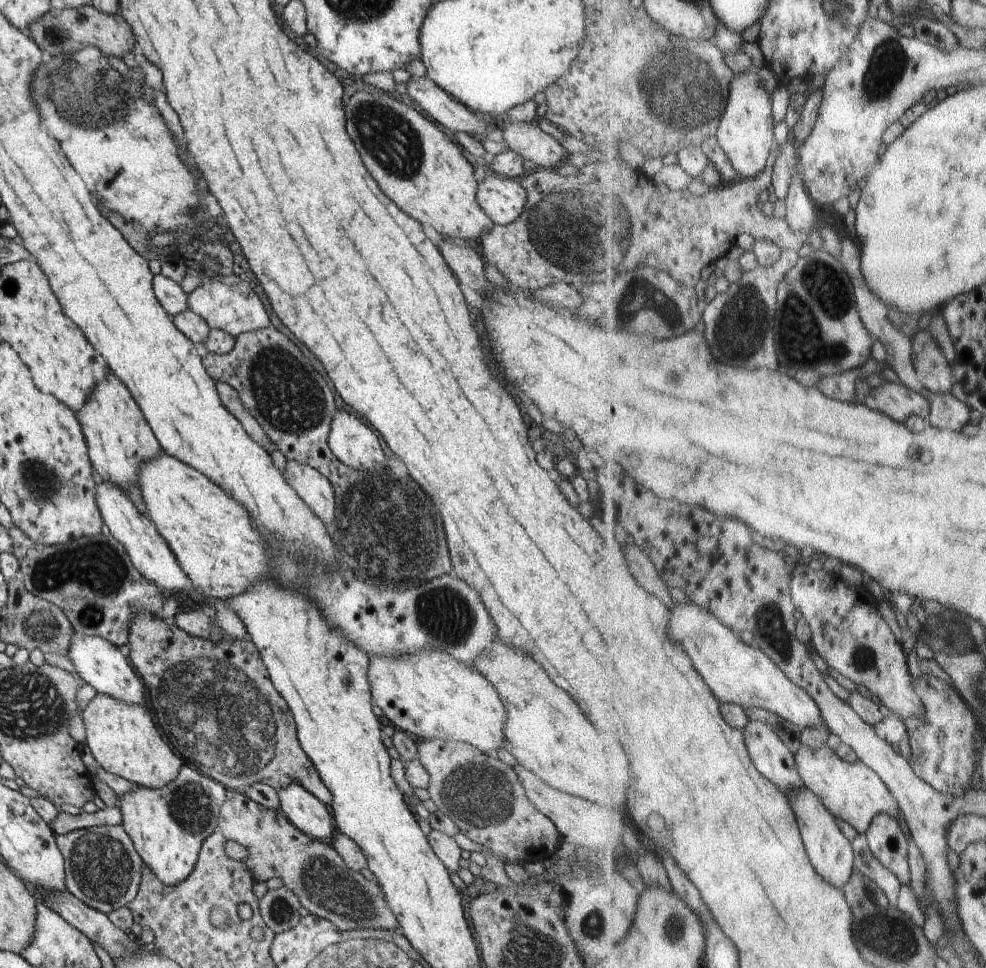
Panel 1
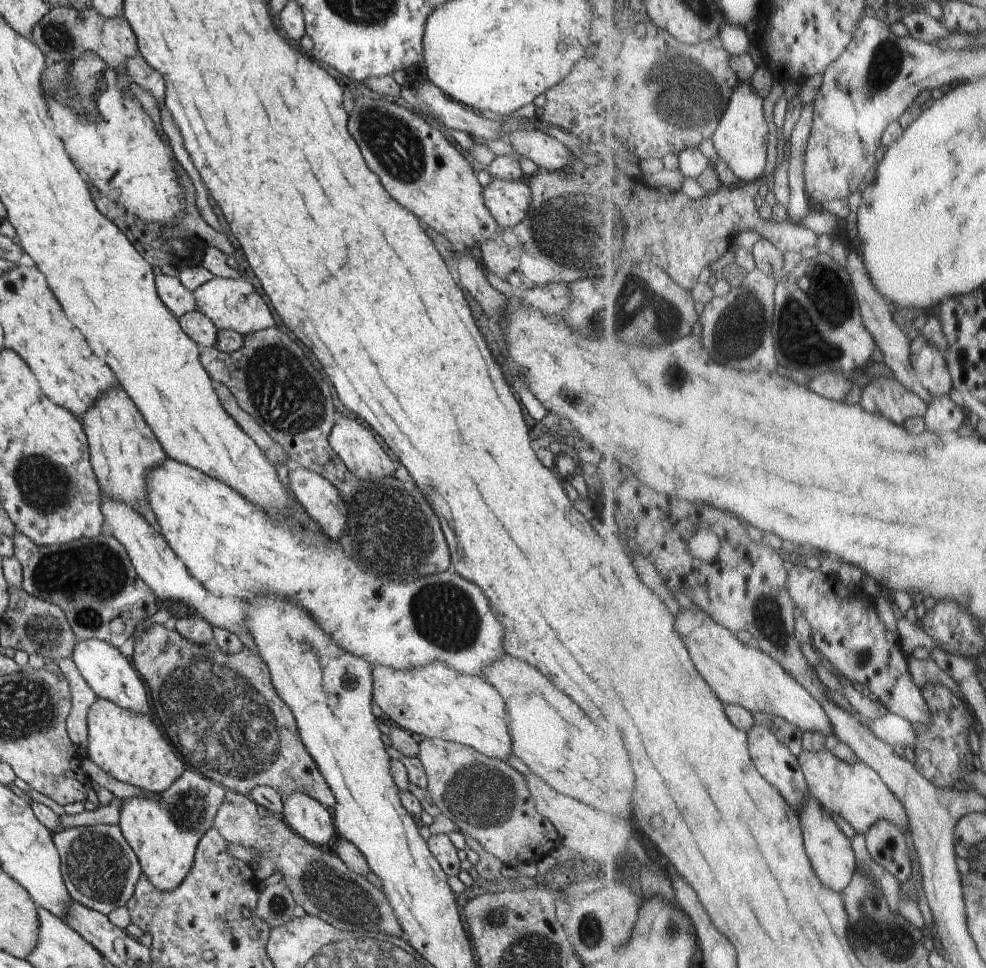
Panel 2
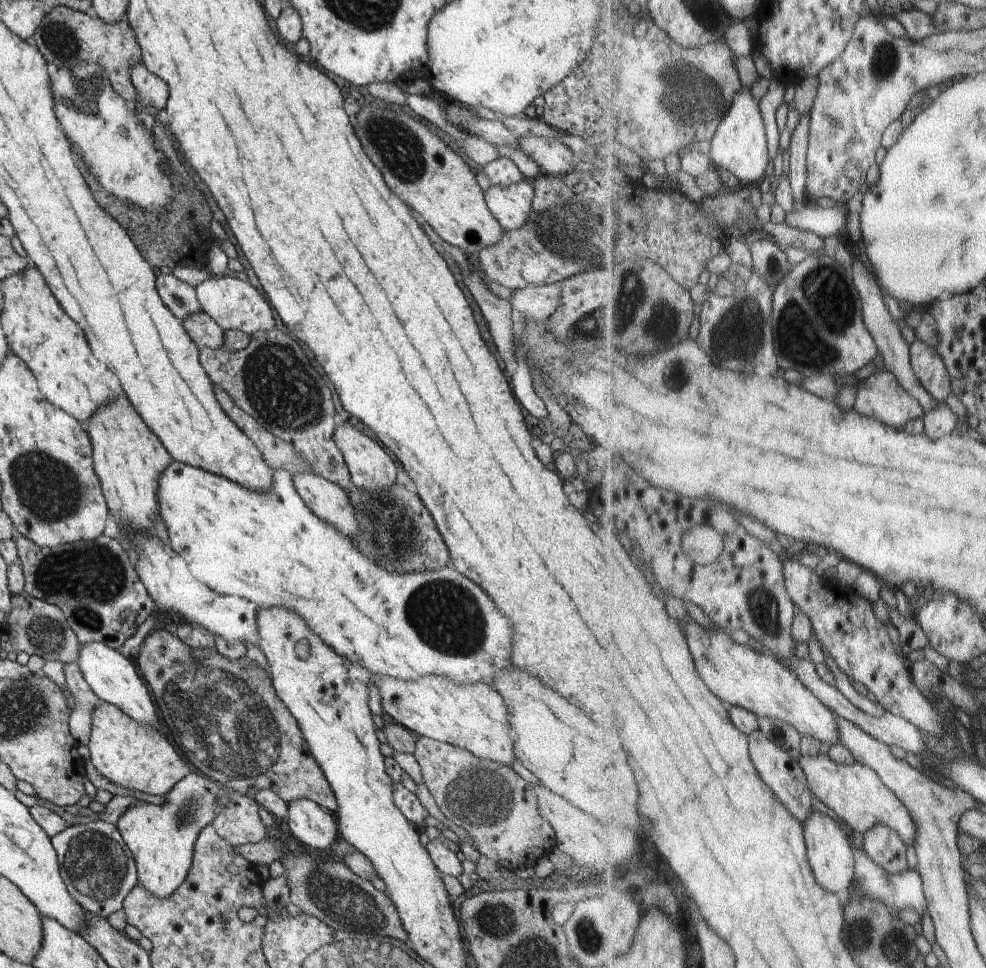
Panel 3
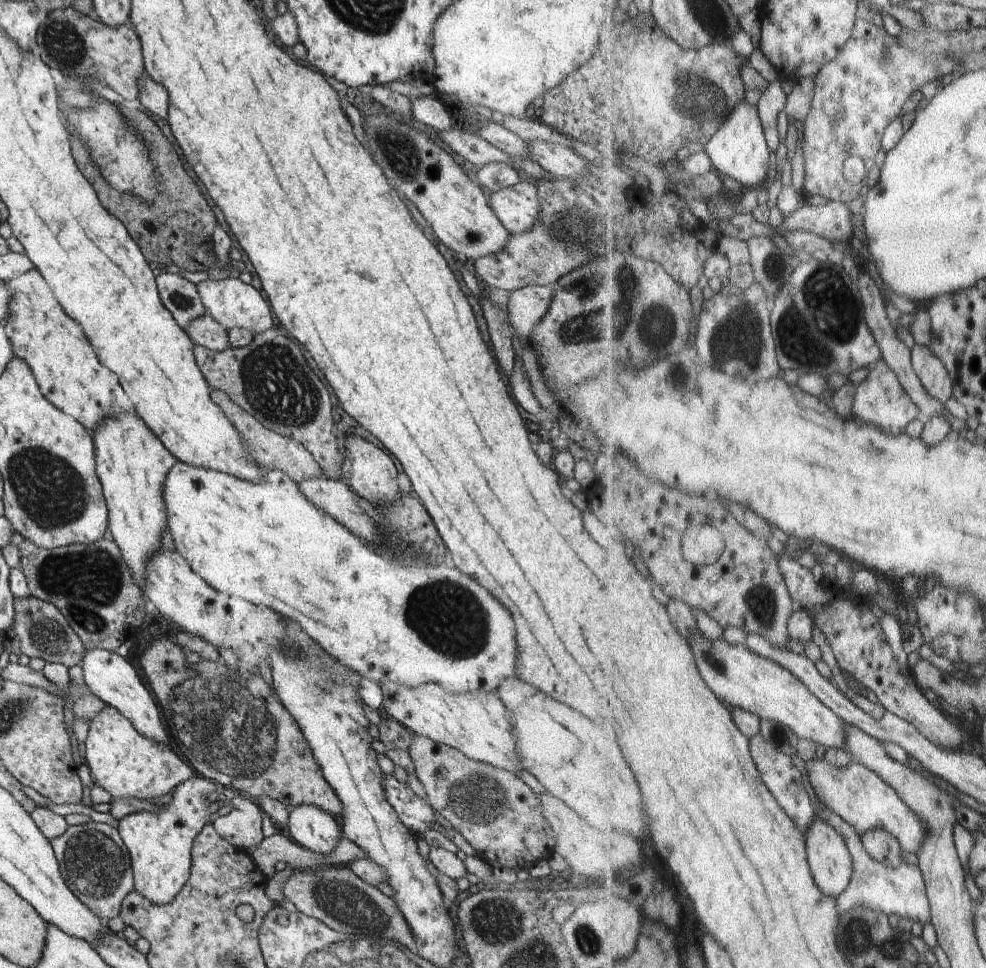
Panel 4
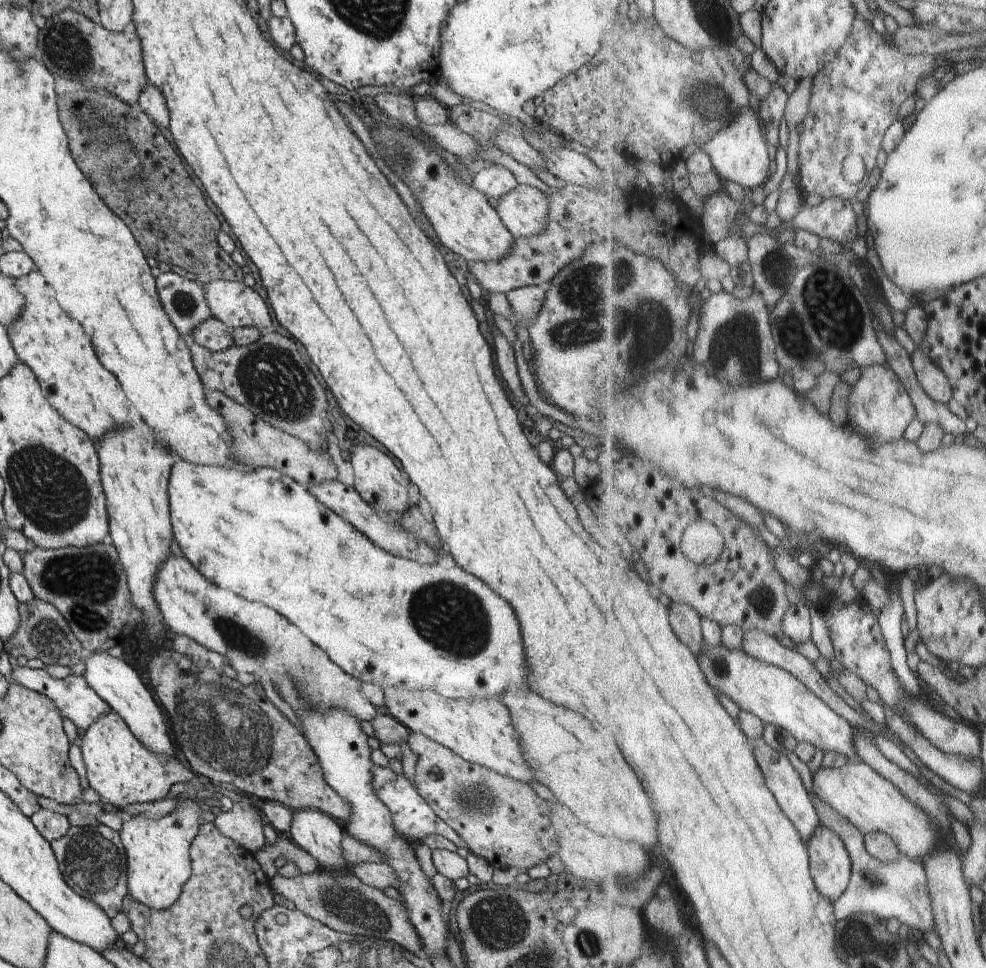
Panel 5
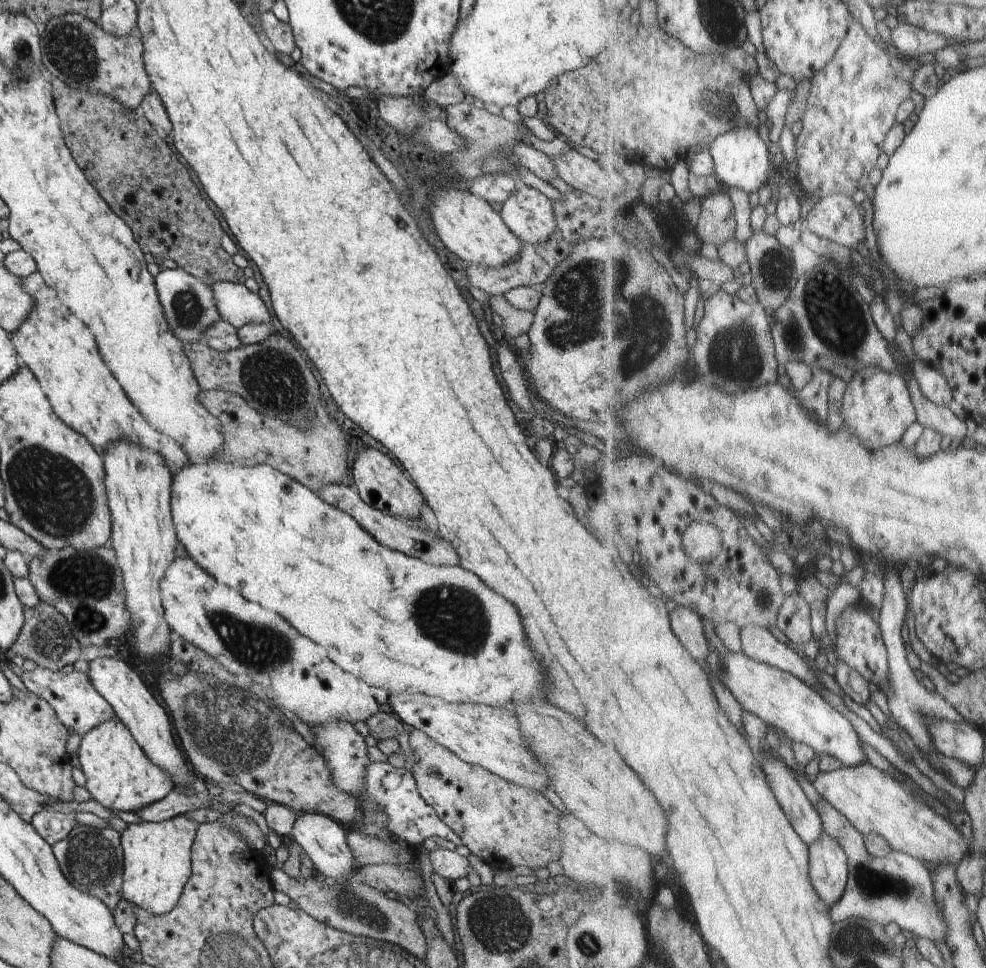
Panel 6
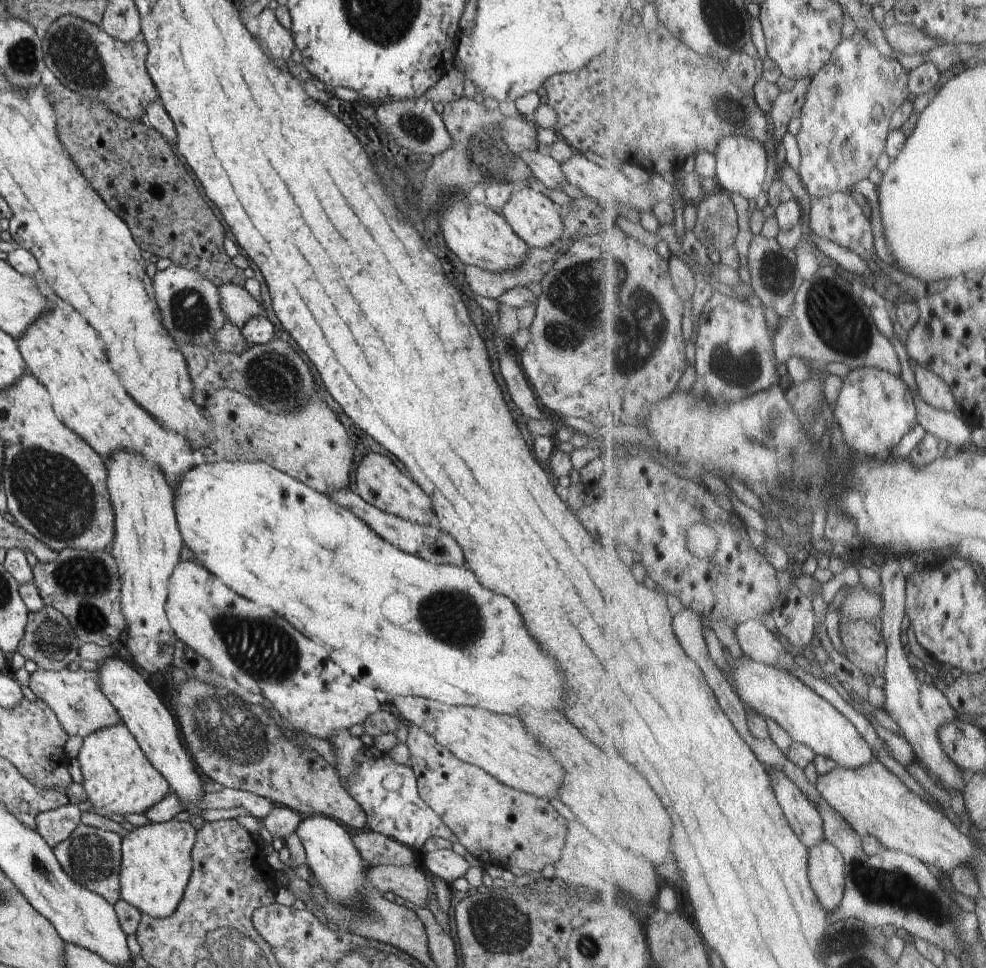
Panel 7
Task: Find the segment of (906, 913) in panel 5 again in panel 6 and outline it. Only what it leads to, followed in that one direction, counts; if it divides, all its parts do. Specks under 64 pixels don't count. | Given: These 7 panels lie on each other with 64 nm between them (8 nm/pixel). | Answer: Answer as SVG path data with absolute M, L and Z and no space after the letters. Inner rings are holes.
M800 774L798 778L821 811L826 830L838 838L846 852L849 852L850 884L844 898L833 906L834 920L839 925L856 916L885 925L896 922L902 929L911 930L915 937L927 937L933 941L947 940L950 924L946 924L946 912L936 898L932 865L904 851L894 851L888 858L875 857L867 846L866 835L816 788L815 781L809 780L808 775Z

